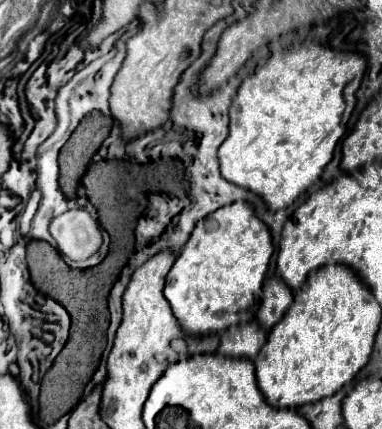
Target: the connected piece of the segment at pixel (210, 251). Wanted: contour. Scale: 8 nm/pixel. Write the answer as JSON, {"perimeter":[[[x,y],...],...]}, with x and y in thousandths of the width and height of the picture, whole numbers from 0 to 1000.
{"perimeter":[[[610,473],[594,478],[552,501],[542,510],[526,510],[500,557],[490,562],[490,576],[479,576],[469,604],[453,613],[437,655],[432,655],[432,697],[448,711],[453,734],[469,744],[474,767],[495,786],[542,786],[558,776],[573,776],[605,758],[647,758],[668,744],[668,725],[683,702],[683,664],[704,622],[704,604],[715,590],[709,571],[709,543],[694,520],[683,520],[673,506],[662,506],[662,487],[647,473]]]}

